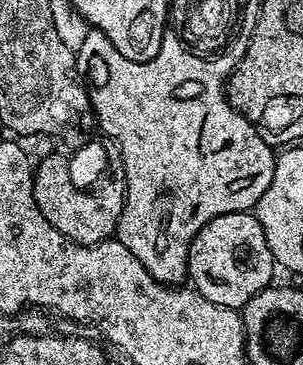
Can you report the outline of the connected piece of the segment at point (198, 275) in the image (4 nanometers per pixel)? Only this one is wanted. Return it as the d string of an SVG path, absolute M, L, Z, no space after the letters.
M250 211L214 216L195 235L187 255L187 274L194 291L222 308L242 309L249 298L269 287L274 272L277 272L277 265L269 250L265 230L258 215Z

